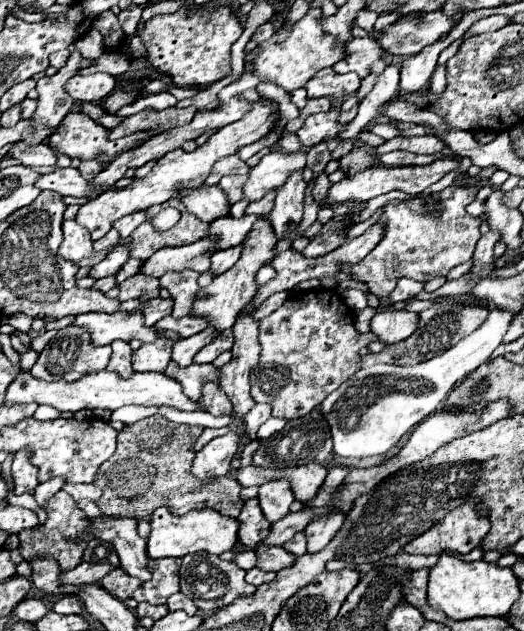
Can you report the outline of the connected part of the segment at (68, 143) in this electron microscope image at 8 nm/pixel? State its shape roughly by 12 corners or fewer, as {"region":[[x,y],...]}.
{"region":[[70,111],[50,137],[68,157],[112,163],[140,147],[148,131],[110,139],[110,131]]}

